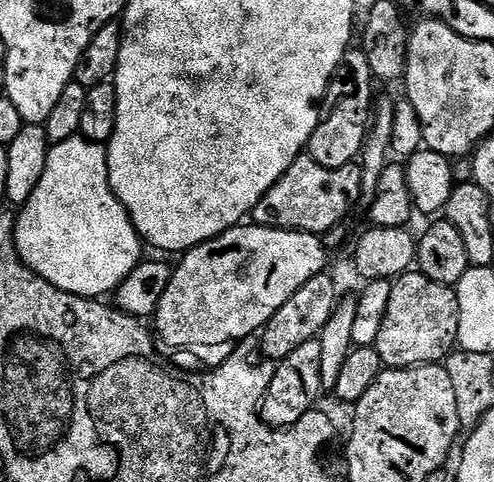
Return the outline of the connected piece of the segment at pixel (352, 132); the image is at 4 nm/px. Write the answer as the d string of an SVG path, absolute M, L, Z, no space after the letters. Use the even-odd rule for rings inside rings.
M351 49L347 52L345 67L351 70L351 79L355 82L355 88L332 109L320 118L317 129L313 133L309 144L309 154L317 165L325 165L325 169L341 169L341 165L349 165L356 162L363 152L367 133L371 128L373 114L373 94L371 95L371 83L373 76L367 56L362 50Z

